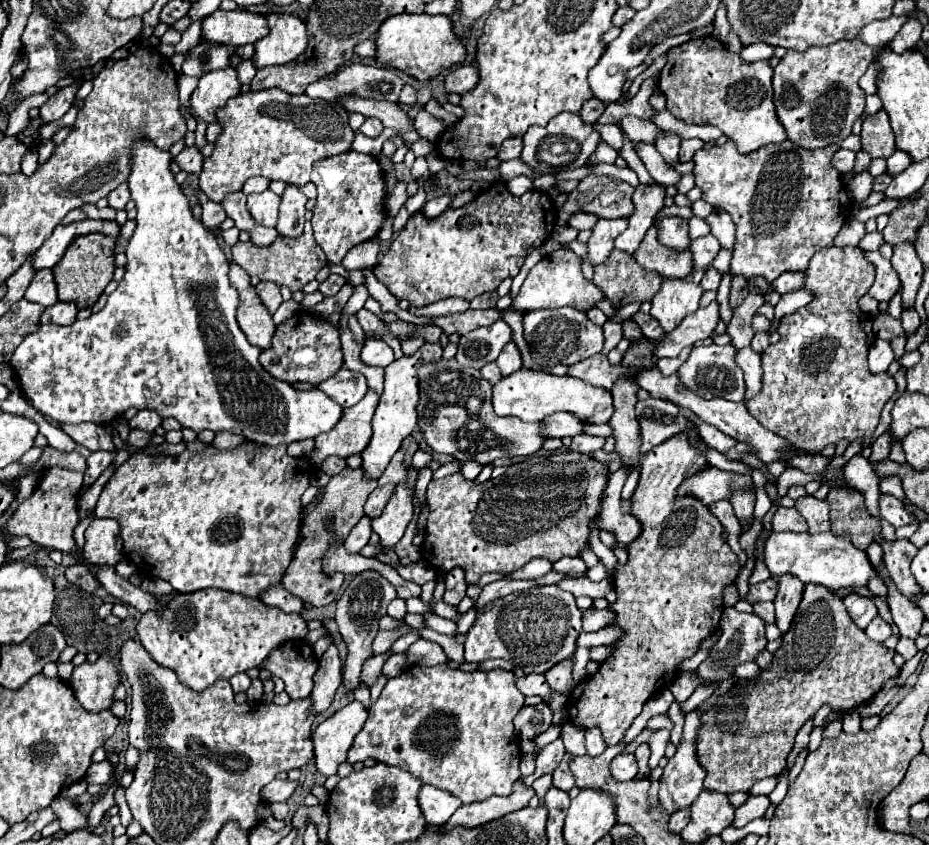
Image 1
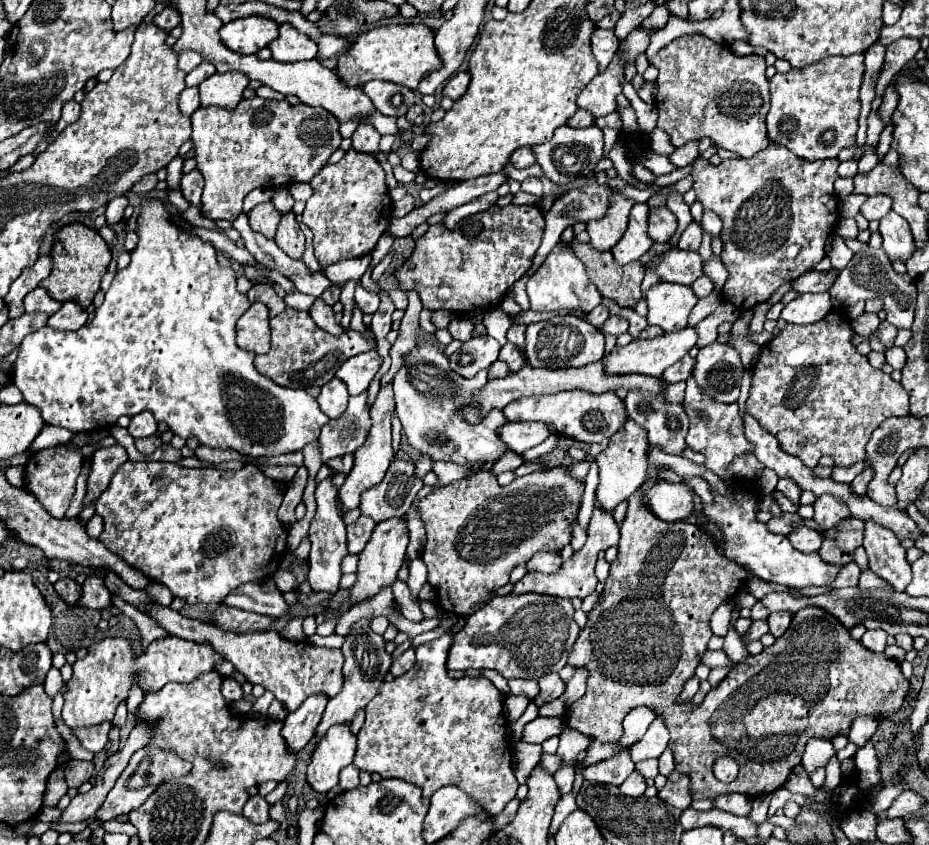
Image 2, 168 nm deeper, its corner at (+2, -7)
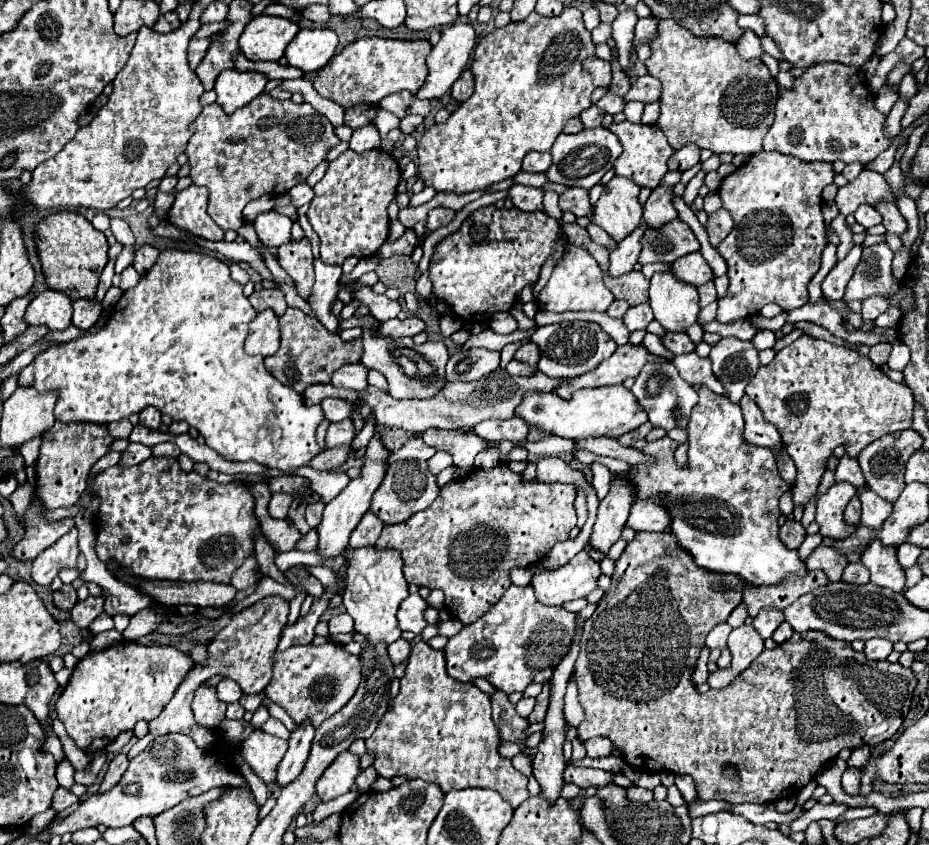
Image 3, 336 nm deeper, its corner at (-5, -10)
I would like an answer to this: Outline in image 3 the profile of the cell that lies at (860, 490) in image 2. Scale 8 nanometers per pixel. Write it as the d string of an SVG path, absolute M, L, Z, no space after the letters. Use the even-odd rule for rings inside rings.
M854 494L854 498L848 502L844 518L848 520L848 524L858 524L860 522L860 496Z

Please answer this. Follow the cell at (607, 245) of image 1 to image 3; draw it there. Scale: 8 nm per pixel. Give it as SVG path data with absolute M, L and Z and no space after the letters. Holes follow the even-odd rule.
M614 176L600 200L596 202L594 206L594 214L592 214L592 222L596 226L600 226L604 232L608 232L608 236L614 240L614 242L622 242L630 232L634 232L638 228L638 224L642 222L642 204L638 202L638 194L640 194L640 186L638 184L632 184L632 180L624 180L622 176Z

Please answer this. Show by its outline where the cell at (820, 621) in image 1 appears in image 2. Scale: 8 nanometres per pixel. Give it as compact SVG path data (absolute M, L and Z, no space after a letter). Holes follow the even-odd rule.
M647 479L641 489L629 497L629 511L621 525L621 541L617 547L619 555L611 563L605 589L597 605L587 613L587 625L581 629L577 643L569 653L569 665L585 667L589 671L585 695L577 699L565 715L571 729L597 741L619 741L623 735L623 717L635 707L649 707L671 731L675 769L691 779L689 787L693 799L715 799L725 793L763 797L785 785L793 767L799 765L809 739L849 735L851 723L859 715L879 717L879 713L883 713L883 717L889 719L899 711L911 687L903 677L899 663L859 645L835 617L817 607L797 611L785 635L775 639L771 647L765 647L763 653L747 657L743 663L731 667L729 675L719 687L705 695L699 707L691 701L679 703L679 693L683 691L685 681L693 677L695 667L707 651L707 641L713 635L709 629L713 611L731 599L731 593L735 597L749 575L743 567L725 559L697 525L691 525L689 521L665 523L653 517L641 503L641 497L645 489L655 483L657 481ZM723 755L735 757L741 765L733 783L721 783L713 775L713 763Z

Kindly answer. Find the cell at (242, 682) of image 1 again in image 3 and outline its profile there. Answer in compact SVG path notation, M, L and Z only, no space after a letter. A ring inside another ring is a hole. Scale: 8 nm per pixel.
M224 678L224 680L216 686L216 692L218 692L218 696L220 696L222 702L238 702L240 696L242 696L240 686L238 686L236 682L228 680L228 678Z

